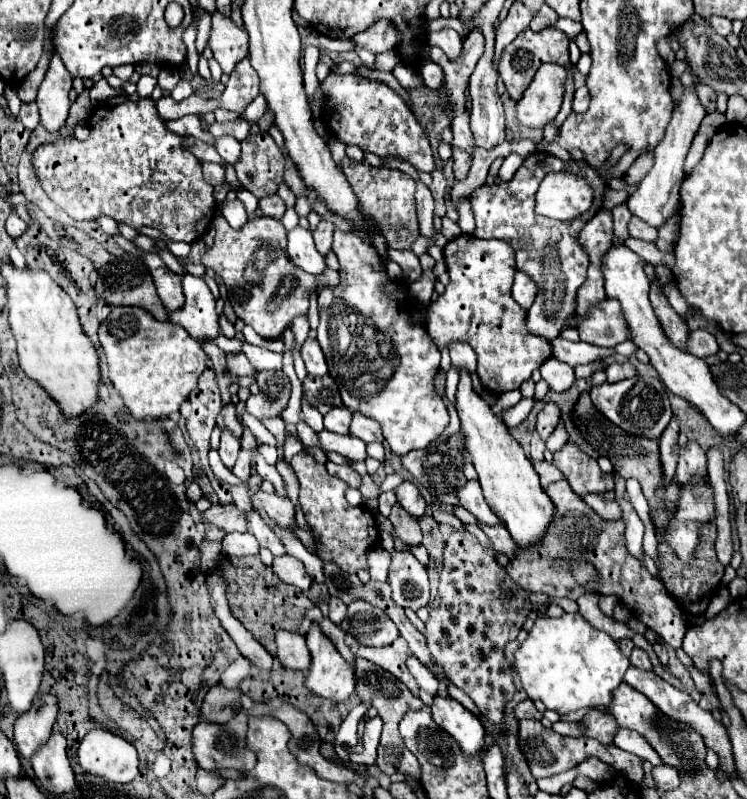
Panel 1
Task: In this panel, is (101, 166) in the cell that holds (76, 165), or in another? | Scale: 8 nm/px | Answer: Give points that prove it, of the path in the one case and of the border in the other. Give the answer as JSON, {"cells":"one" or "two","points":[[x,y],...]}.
{"cells":"one","points":[[88,166]]}

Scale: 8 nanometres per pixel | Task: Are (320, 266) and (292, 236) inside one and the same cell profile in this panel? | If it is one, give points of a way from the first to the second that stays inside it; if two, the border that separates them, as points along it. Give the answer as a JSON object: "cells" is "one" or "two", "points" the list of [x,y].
{"cells":"one","points":[[302,256]]}

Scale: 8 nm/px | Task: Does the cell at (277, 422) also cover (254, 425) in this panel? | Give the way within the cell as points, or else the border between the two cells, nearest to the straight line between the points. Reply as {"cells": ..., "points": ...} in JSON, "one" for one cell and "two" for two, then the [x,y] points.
{"cells":"two","points":[[260,420],[260,422],[265,426],[265,429],[267,429],[267,431],[270,431],[275,436],[275,439],[277,439],[278,448]]}

